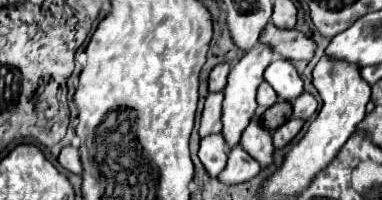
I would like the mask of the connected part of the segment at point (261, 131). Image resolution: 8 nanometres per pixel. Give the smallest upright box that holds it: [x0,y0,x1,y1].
[240,115,272,165]

